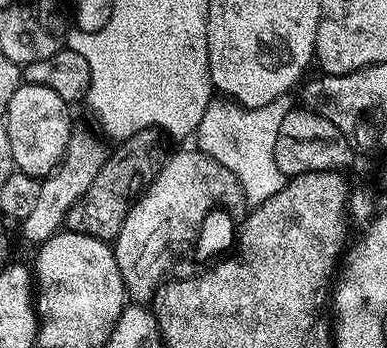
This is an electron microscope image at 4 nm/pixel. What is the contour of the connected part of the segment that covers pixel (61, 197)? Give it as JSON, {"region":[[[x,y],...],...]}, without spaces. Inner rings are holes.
{"region":[[[79,128],[72,129],[63,161],[55,167],[50,176],[40,181],[41,192],[37,195],[37,205],[33,208],[33,212],[29,212],[27,218],[22,219],[23,234],[29,241],[35,242],[34,244],[42,244],[48,242],[53,235],[60,233],[67,213],[71,210],[71,205],[87,191],[89,184],[93,184],[93,176],[97,176],[97,172],[101,172],[108,153],[108,147],[94,146],[91,143],[89,131],[79,130]]]}

